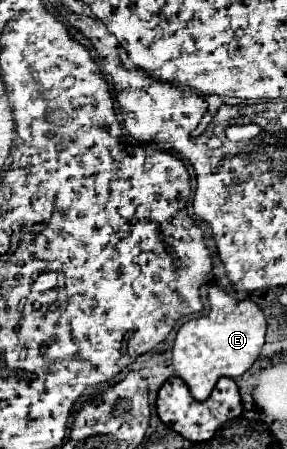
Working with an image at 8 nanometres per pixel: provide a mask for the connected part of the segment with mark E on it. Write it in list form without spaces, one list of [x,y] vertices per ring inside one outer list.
[[[209,287],[209,313],[199,319],[189,319],[177,331],[173,343],[173,369],[189,385],[191,395],[199,401],[207,399],[219,377],[243,375],[259,357],[265,341],[265,315],[255,301],[239,301],[223,293],[219,287]]]

